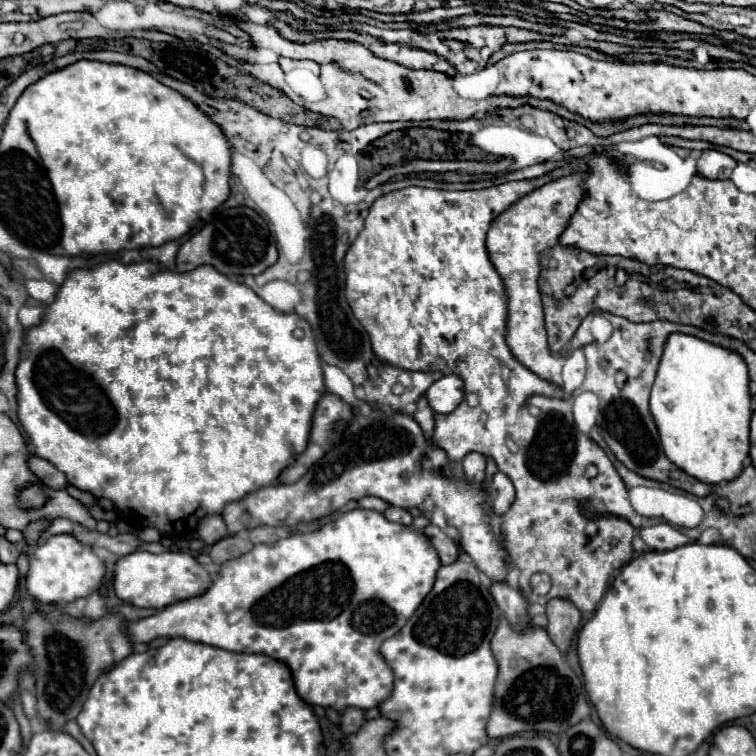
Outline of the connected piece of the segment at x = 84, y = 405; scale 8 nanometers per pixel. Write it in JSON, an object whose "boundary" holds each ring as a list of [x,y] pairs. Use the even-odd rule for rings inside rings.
{"boundary":[[[112,260],[92,270],[74,270],[60,286],[56,300],[46,308],[44,320],[26,334],[24,342],[26,348],[30,348],[30,356],[22,360],[16,370],[18,418],[28,436],[32,436],[34,454],[52,462],[60,472],[64,472],[72,486],[86,490],[96,498],[112,500],[120,514],[144,518],[158,528],[160,534],[166,534],[166,530],[174,532],[174,524],[186,522],[190,516],[196,516],[192,518],[194,528],[194,520],[204,516],[220,516],[226,504],[244,498],[248,492],[256,492],[264,486],[278,486],[282,470],[292,466],[302,454],[302,448],[306,448],[314,406],[326,392],[320,356],[310,324],[298,314],[280,314],[272,310],[246,284],[232,282],[208,266],[200,266],[184,274],[170,274],[152,272],[152,262],[120,264]],[[296,328],[298,334],[304,336],[296,338]]]}

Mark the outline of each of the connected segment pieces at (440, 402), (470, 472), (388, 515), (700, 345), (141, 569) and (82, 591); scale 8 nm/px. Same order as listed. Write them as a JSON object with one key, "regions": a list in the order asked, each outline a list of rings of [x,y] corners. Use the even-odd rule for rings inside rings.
{"regions":[[[[446,374],[428,388],[426,398],[436,414],[450,414],[464,398],[464,382],[456,374]]],[[[470,452],[468,456],[464,456],[462,460],[462,468],[466,474],[466,480],[472,484],[482,484],[484,480],[484,470],[486,470],[486,458],[482,454]]],[[[390,506],[386,512],[384,512],[384,518],[390,520],[390,522],[398,522],[398,524],[404,524],[404,526],[412,526],[412,514],[404,508],[396,508],[396,506]]],[[[672,334],[660,358],[660,368],[650,394],[650,412],[656,420],[664,454],[686,474],[706,484],[734,480],[750,452],[750,392],[748,368],[744,360],[730,350],[698,340],[686,334]]],[[[138,550],[116,562],[116,572],[114,572],[116,596],[138,608],[160,610],[164,606],[202,596],[210,586],[212,586],[212,580],[208,572],[198,564],[198,560],[192,554],[186,554],[186,552],[150,554],[150,552]]],[[[70,534],[50,536],[42,546],[34,548],[30,554],[30,572],[26,578],[26,588],[30,596],[42,604],[62,604],[74,602],[76,598],[86,598],[102,586],[106,574],[104,562],[90,550],[88,544],[78,542]]]]}

